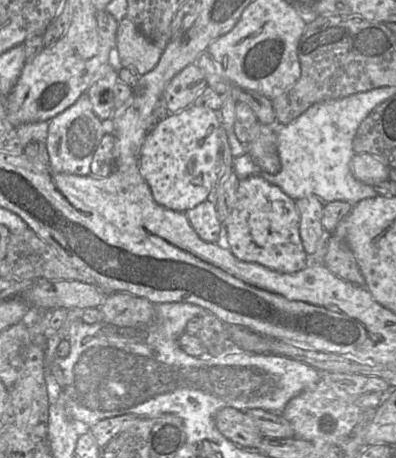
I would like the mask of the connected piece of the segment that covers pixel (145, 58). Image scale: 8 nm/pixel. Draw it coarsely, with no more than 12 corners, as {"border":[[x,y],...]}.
{"border":[[128,17],[119,22],[121,67],[141,76],[163,52]]}

